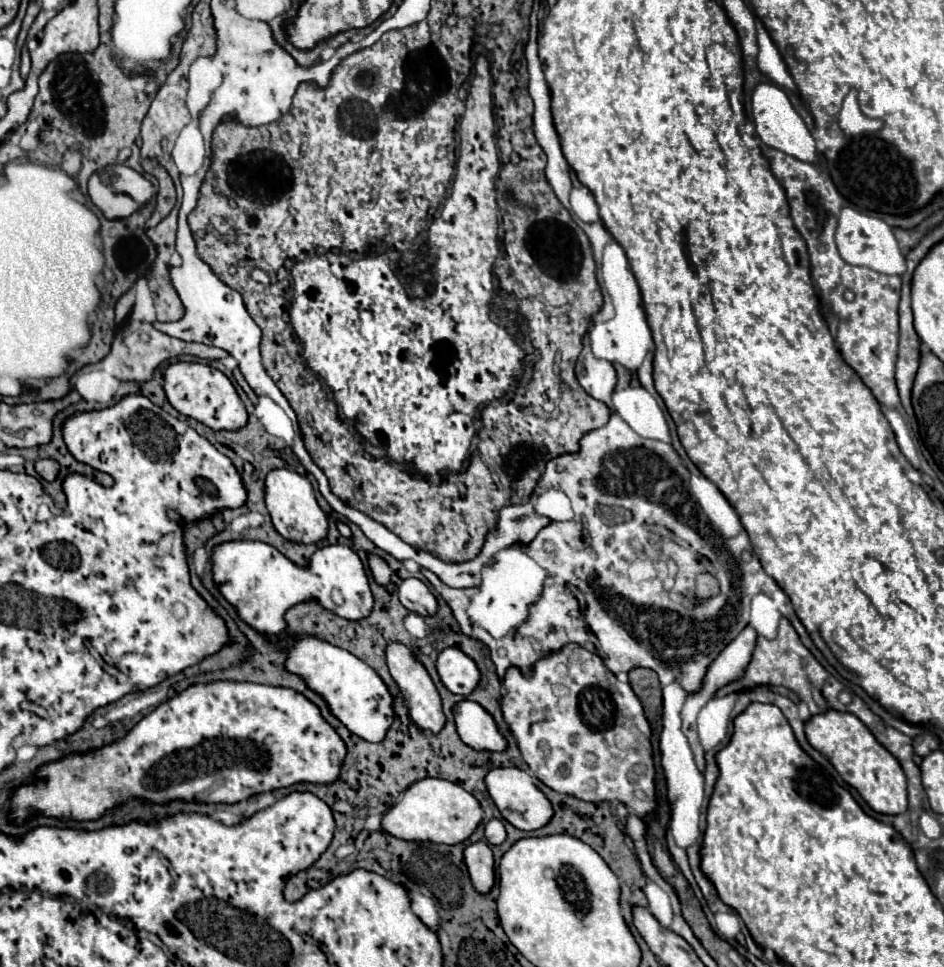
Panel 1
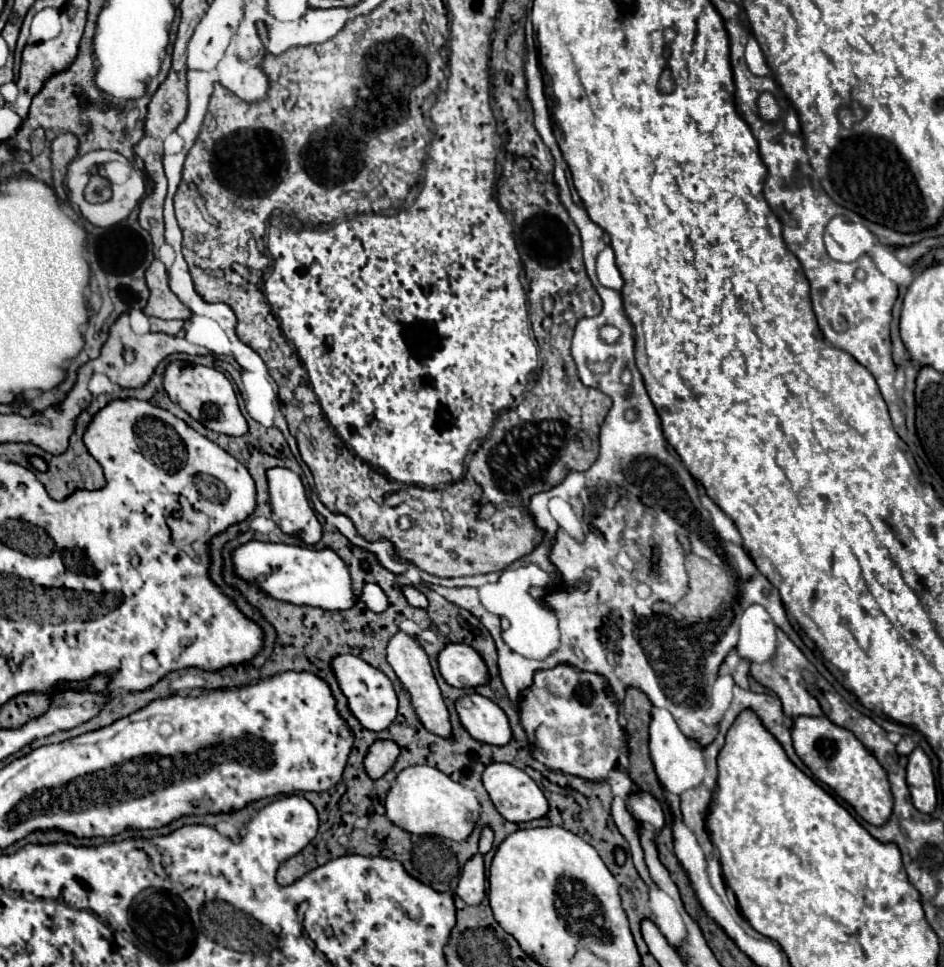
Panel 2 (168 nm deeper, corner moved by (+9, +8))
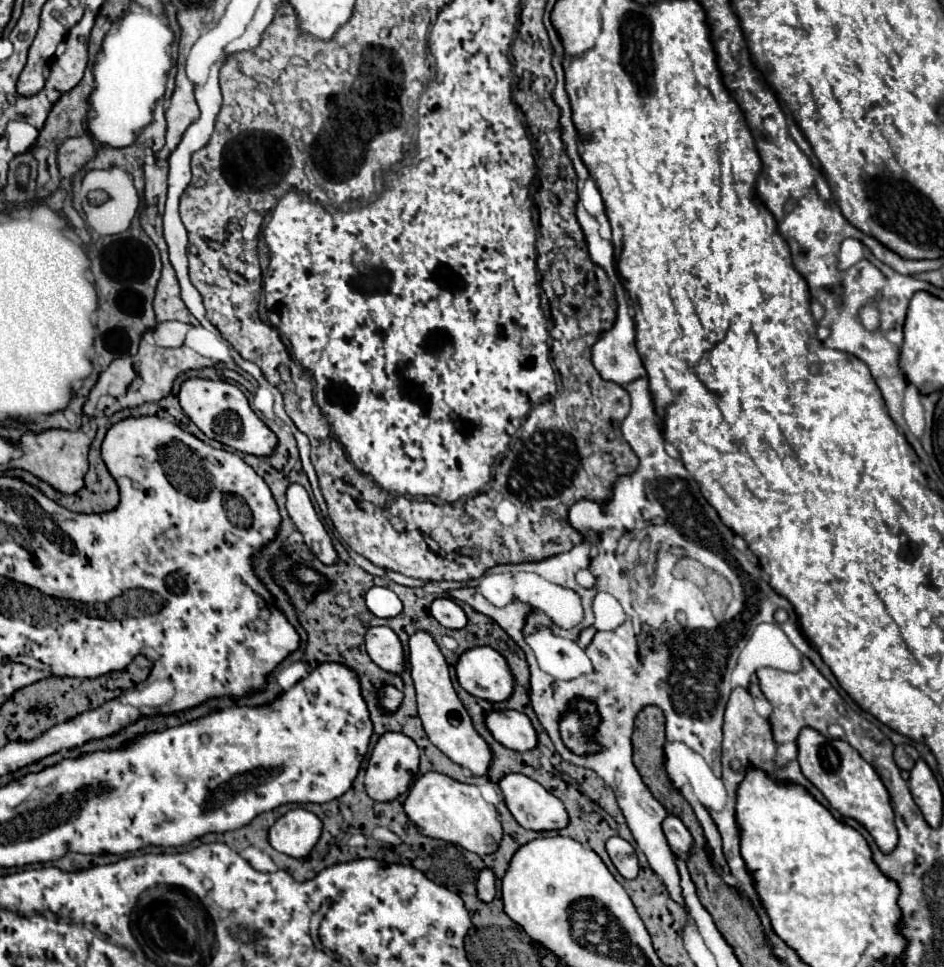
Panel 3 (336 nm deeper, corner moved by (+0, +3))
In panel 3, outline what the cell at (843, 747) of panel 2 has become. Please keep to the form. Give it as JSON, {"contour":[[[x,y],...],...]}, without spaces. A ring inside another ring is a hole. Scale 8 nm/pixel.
{"contour":[[[804,727],[798,735],[798,763],[806,779],[810,779],[824,793],[830,805],[844,817],[852,817],[862,823],[884,853],[890,853],[896,847],[898,833],[894,825],[890,795],[874,767],[870,767],[870,763],[866,763],[862,755],[850,747],[850,743],[822,735],[812,727]]]}

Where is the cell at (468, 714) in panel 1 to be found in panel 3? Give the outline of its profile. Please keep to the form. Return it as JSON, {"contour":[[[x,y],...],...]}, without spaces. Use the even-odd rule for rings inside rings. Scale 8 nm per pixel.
{"contour":[[[488,711],[484,715],[486,727],[492,737],[514,751],[528,751],[536,745],[536,731],[530,719],[518,711]]]}

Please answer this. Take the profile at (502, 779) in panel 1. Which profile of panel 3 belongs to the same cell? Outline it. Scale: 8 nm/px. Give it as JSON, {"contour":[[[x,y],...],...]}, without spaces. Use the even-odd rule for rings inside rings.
{"contour":[[[510,773],[500,779],[500,789],[506,807],[524,829],[552,831],[568,825],[568,813],[562,801],[534,779],[522,773]]]}

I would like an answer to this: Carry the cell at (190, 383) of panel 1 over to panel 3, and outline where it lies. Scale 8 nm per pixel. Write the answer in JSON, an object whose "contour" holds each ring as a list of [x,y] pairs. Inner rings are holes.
{"contour":[[[186,379],[180,385],[178,393],[180,405],[184,413],[196,423],[196,427],[210,439],[216,439],[236,451],[250,453],[250,455],[270,455],[276,447],[274,433],[256,417],[250,409],[246,395],[232,383],[226,381],[212,381],[212,379]]]}

